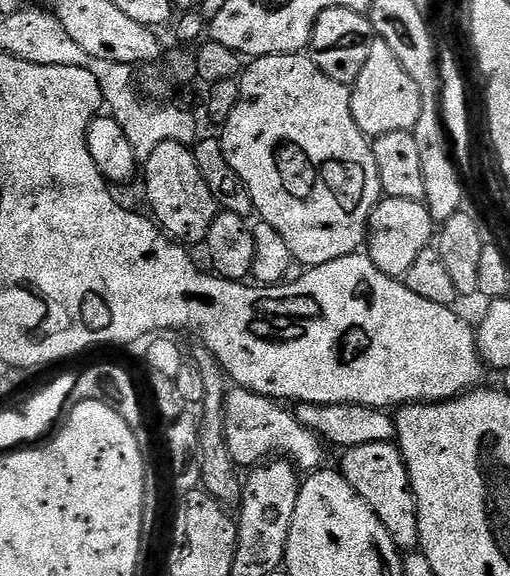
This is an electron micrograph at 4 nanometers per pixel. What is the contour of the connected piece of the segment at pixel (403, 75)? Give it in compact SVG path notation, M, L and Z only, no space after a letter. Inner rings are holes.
M375 39L371 43L369 59L357 74L357 82L350 85L351 109L353 122L368 138L394 132L410 132L417 126L417 118L421 118L421 90L413 78L409 78L409 70L397 62L397 54L389 50L389 42Z

